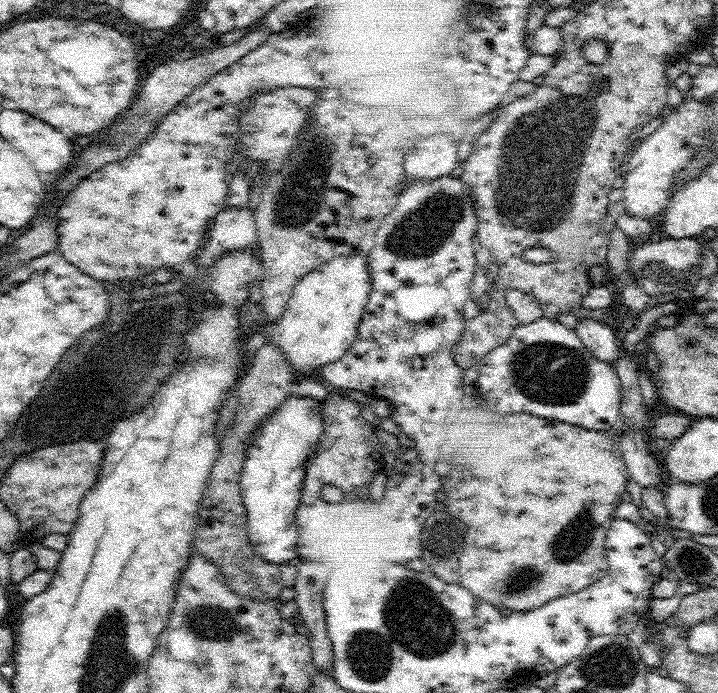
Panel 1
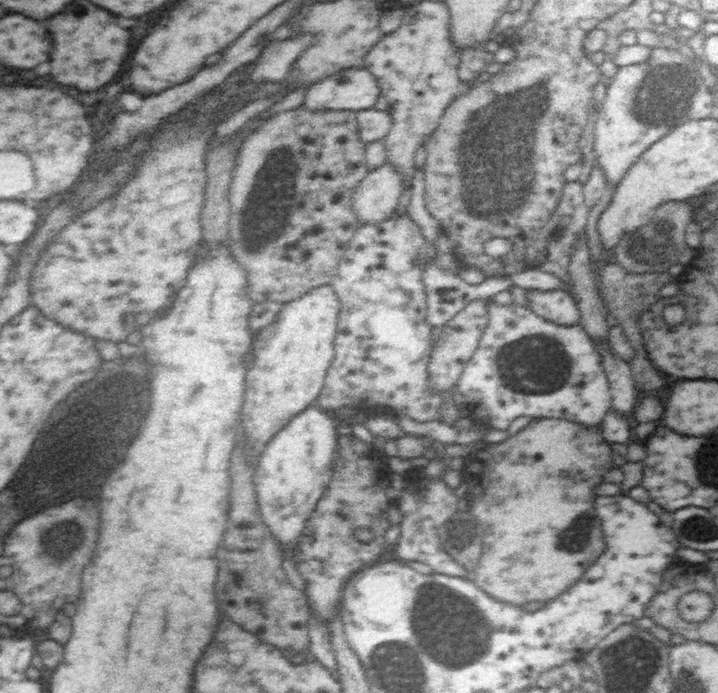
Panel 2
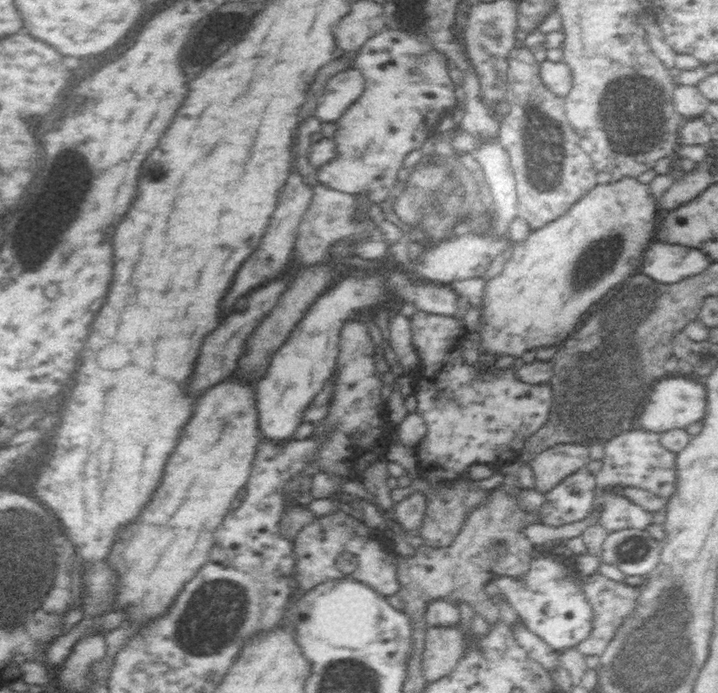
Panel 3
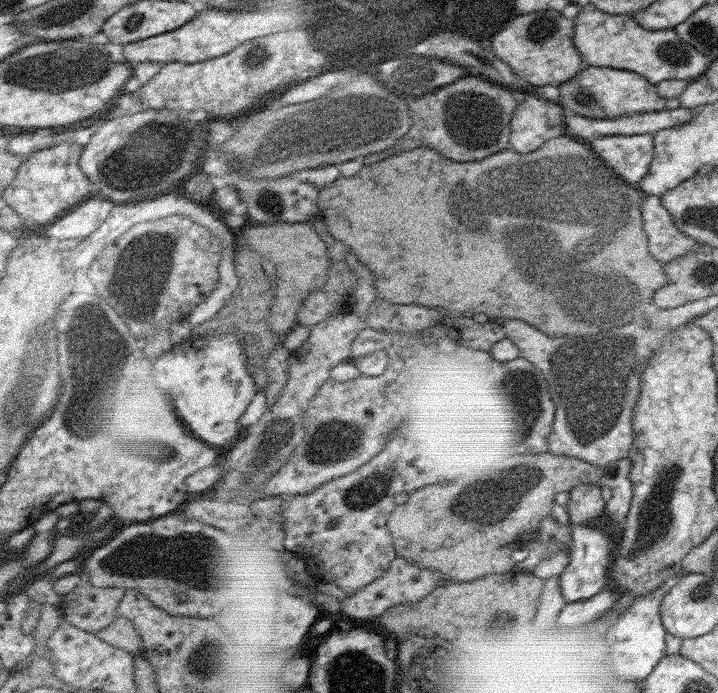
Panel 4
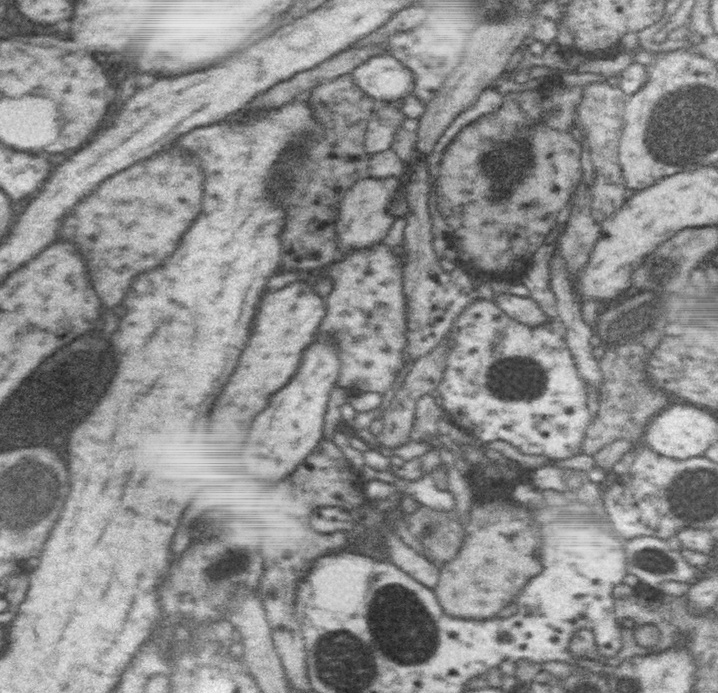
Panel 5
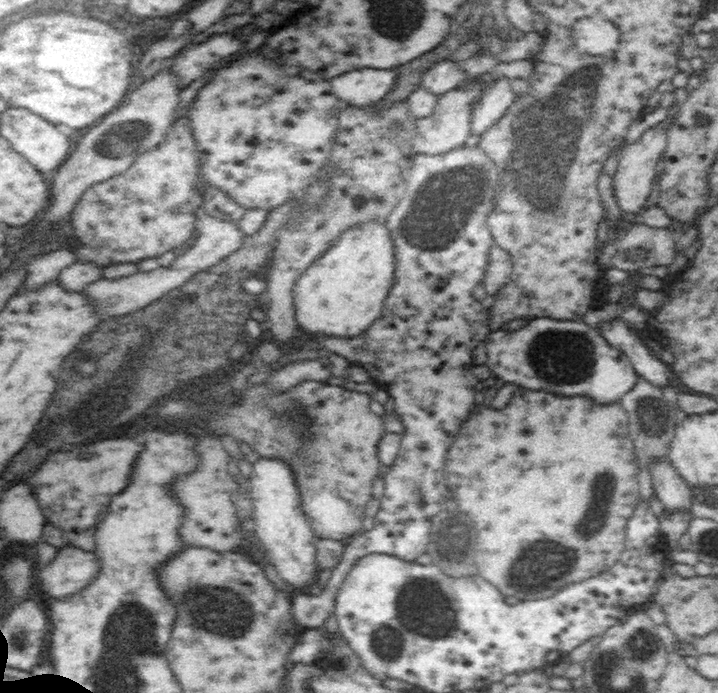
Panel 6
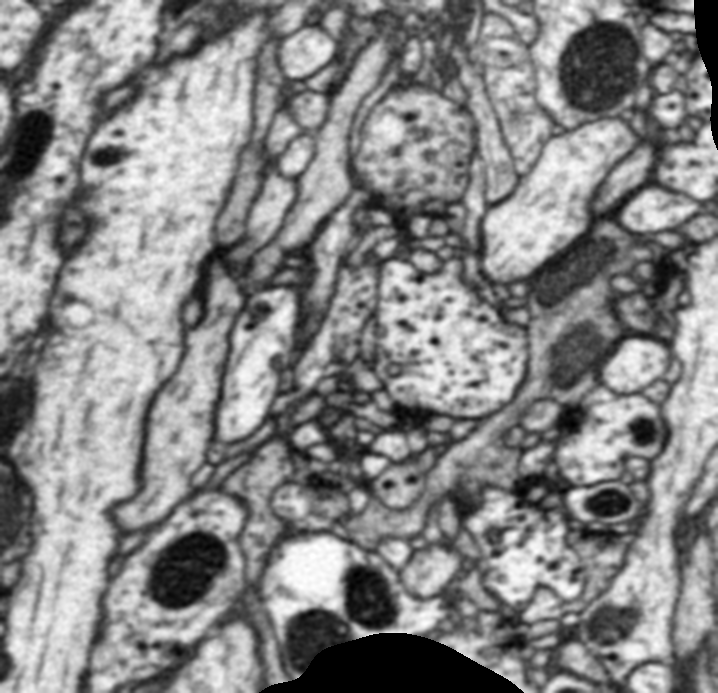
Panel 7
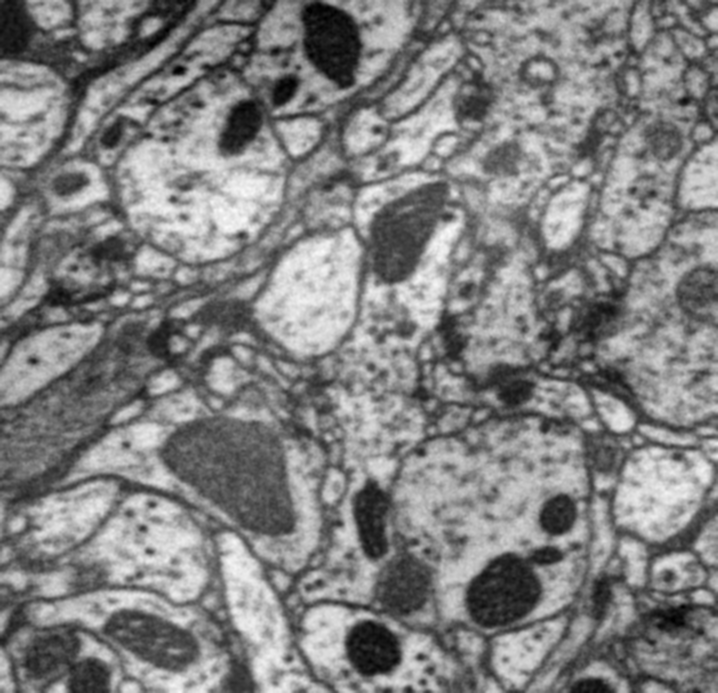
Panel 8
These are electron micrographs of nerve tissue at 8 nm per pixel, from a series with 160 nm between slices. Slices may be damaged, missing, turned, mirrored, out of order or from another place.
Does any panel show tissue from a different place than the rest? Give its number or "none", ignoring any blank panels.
4

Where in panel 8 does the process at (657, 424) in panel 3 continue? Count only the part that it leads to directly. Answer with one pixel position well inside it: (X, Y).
(661, 492)

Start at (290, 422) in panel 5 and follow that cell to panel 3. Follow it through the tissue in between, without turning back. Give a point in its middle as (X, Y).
(298, 372)

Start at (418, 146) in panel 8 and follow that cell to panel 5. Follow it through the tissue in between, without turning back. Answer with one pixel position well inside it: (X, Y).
(363, 220)

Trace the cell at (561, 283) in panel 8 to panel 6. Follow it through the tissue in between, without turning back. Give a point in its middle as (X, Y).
(642, 247)

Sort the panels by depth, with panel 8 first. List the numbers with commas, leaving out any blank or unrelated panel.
8, 6, 1, 2, 5, 7, 3

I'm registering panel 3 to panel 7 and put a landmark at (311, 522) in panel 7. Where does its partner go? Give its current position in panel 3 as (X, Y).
(342, 568)

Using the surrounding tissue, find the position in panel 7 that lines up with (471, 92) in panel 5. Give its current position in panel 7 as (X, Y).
(380, 61)

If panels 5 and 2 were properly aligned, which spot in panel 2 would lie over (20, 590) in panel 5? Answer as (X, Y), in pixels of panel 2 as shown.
(64, 640)

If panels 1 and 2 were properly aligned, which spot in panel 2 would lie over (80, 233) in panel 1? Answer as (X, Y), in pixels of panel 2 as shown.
(54, 294)

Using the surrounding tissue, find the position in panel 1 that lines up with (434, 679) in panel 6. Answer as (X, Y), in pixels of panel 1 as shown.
(418, 690)

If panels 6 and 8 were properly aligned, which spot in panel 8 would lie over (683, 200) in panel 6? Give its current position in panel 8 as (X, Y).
(627, 231)

